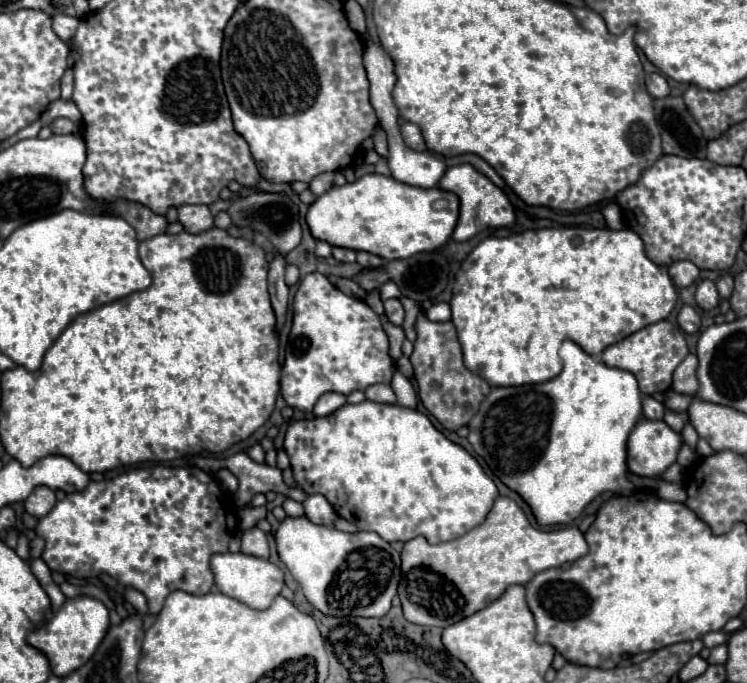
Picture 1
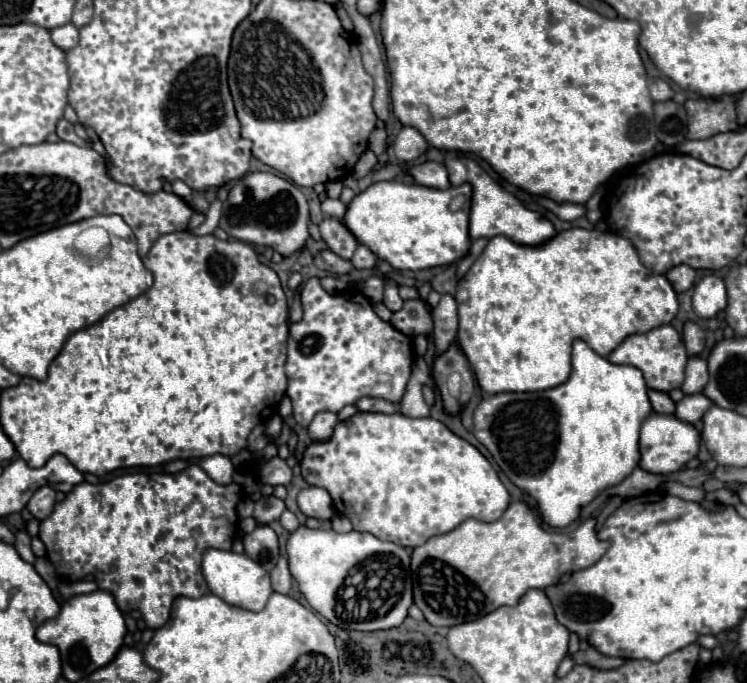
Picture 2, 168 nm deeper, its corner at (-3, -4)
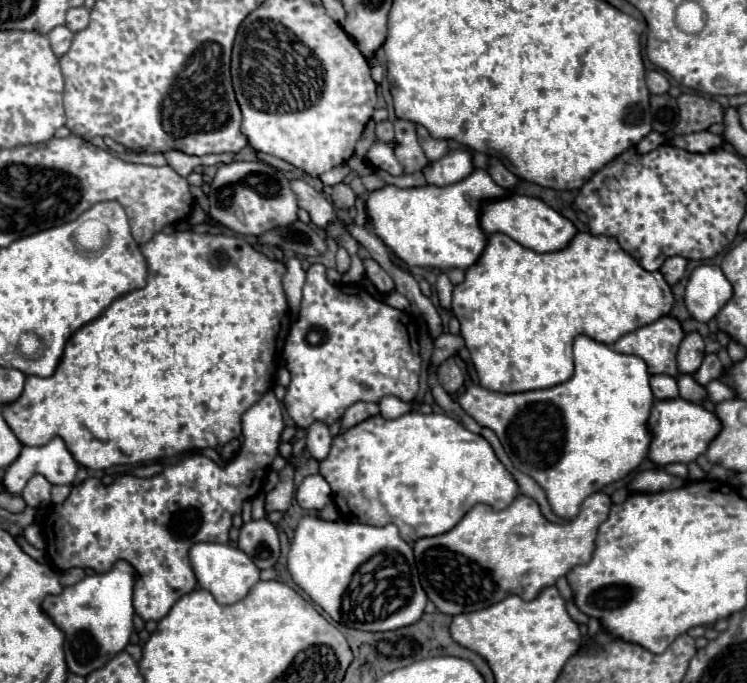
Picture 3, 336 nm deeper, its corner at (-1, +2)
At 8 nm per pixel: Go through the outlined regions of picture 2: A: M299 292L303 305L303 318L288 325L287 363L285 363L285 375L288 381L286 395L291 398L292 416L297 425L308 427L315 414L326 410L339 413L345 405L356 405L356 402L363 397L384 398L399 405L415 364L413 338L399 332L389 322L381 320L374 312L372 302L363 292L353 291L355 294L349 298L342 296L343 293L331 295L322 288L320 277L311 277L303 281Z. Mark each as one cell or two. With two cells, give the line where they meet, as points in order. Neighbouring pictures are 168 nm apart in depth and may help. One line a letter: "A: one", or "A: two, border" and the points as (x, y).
A: one

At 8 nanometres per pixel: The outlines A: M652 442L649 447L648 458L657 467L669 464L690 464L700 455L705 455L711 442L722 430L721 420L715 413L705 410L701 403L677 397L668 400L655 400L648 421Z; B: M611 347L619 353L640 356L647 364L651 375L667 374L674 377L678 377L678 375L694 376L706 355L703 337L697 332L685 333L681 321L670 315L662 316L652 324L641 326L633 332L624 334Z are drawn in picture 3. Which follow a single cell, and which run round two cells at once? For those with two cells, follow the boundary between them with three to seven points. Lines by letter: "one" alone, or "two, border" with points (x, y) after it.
A: one
B: two, border (686, 333), (678, 345), (675, 357), (678, 374)

